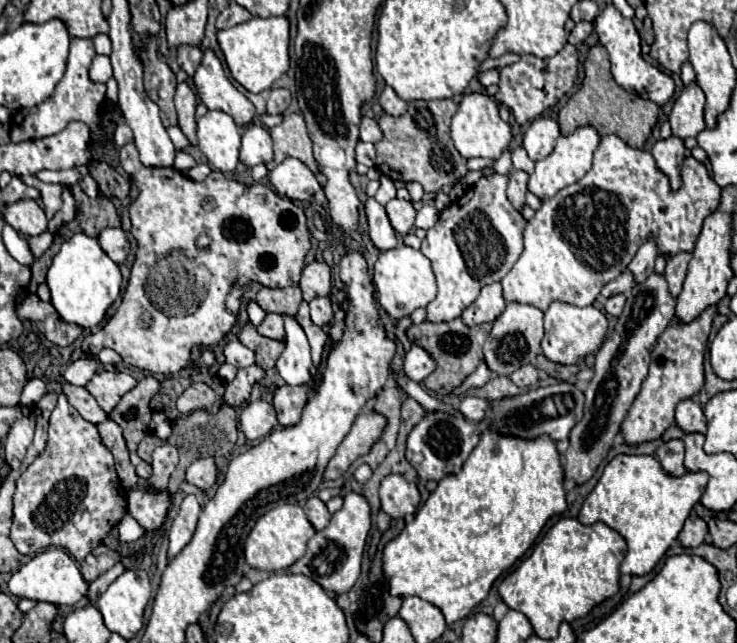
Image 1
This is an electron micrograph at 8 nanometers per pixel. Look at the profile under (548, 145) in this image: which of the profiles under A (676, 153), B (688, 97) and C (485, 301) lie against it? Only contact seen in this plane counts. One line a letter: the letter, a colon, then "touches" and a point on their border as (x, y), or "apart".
A: apart
B: apart
C: apart

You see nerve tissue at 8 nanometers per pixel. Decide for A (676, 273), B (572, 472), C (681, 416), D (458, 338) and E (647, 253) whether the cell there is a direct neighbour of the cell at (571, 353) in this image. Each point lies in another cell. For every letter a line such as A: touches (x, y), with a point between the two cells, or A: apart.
A: apart
B: touches (602, 343)
C: apart
D: apart
E: apart

